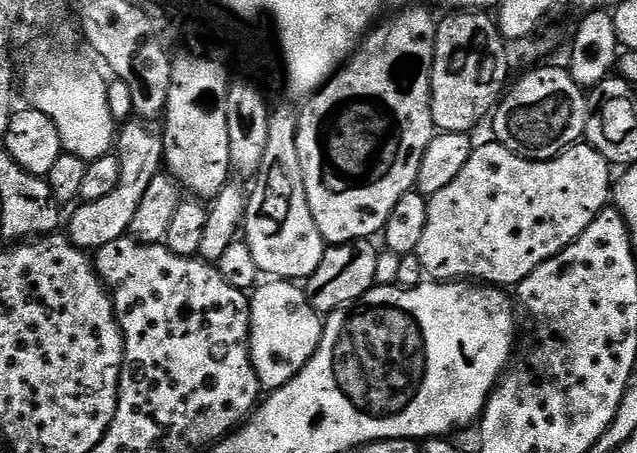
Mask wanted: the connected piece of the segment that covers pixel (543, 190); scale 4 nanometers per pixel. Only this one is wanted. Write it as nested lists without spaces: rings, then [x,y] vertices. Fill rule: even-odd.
[[[497,142],[479,143],[464,170],[440,194],[429,197],[428,222],[416,253],[418,264],[434,282],[477,282],[513,289],[536,266],[560,254],[612,200],[612,165],[585,142],[566,148],[550,160],[527,160]]]

